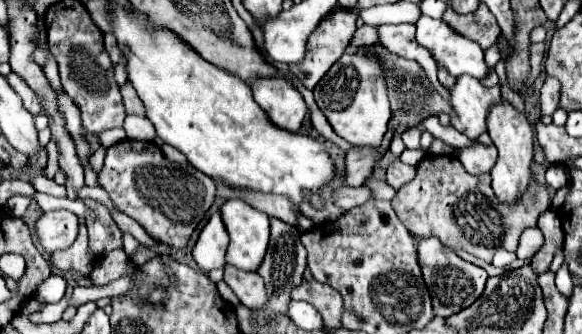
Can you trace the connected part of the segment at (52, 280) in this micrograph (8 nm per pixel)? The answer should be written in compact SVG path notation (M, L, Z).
M51 275L43 285L37 287L37 291L33 295L43 297L47 303L59 303L65 295L65 279L61 275Z

